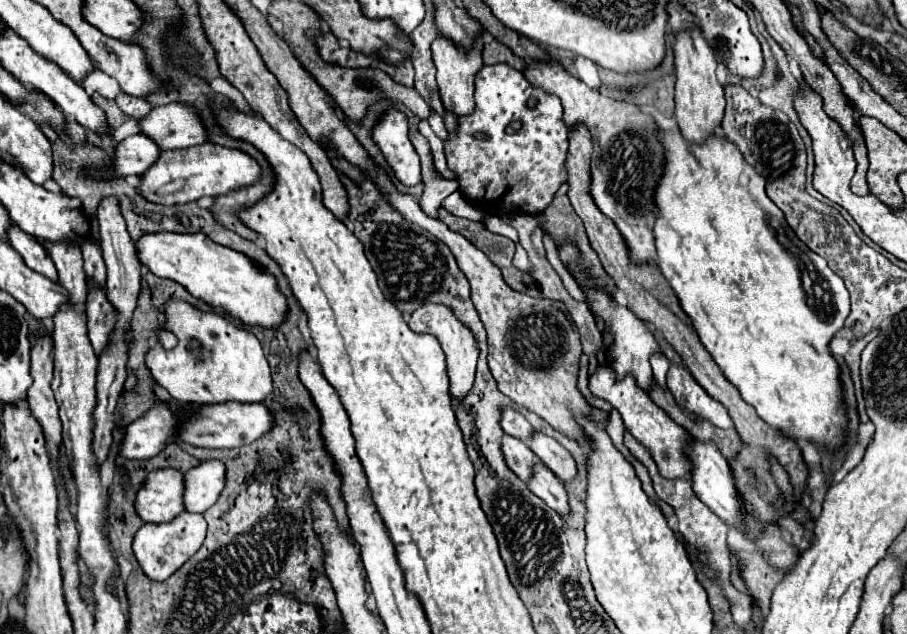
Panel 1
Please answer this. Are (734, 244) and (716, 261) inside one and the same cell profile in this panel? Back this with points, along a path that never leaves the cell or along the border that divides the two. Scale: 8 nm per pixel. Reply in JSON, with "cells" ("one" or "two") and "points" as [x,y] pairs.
{"cells":"one","points":[[725,252]]}

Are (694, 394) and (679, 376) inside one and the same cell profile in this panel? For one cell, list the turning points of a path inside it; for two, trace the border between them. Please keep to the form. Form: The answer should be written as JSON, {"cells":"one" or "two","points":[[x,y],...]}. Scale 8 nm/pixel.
{"cells":"one","points":[[694,392],[686,378]]}

